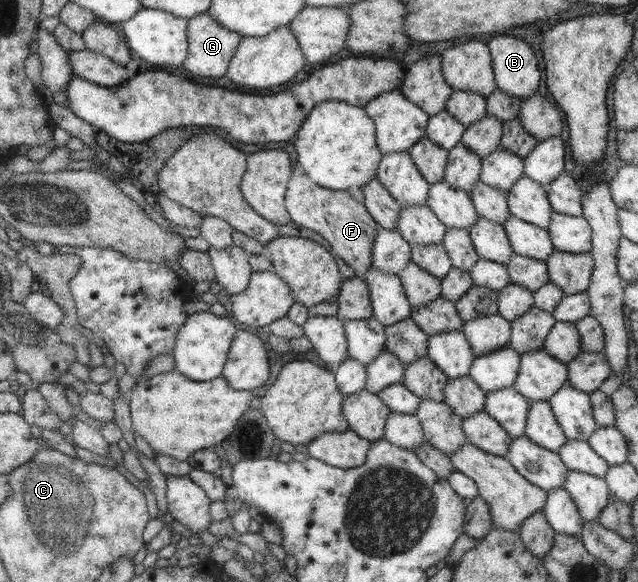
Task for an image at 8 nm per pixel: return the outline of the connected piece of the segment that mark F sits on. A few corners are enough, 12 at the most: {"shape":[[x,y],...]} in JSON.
{"shape":[[297,164],[291,222],[323,236],[357,277],[379,225],[361,188],[320,187]]}

